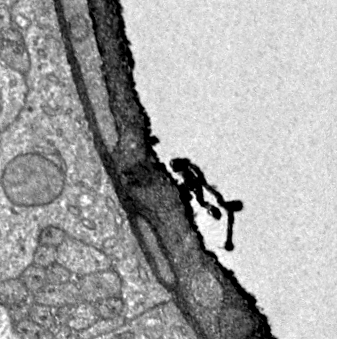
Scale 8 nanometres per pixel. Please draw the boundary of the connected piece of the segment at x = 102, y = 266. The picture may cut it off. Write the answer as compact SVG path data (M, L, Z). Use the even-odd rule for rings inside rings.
M67 237L56 247L55 263L68 270L74 279L112 268L110 259L104 253Z

